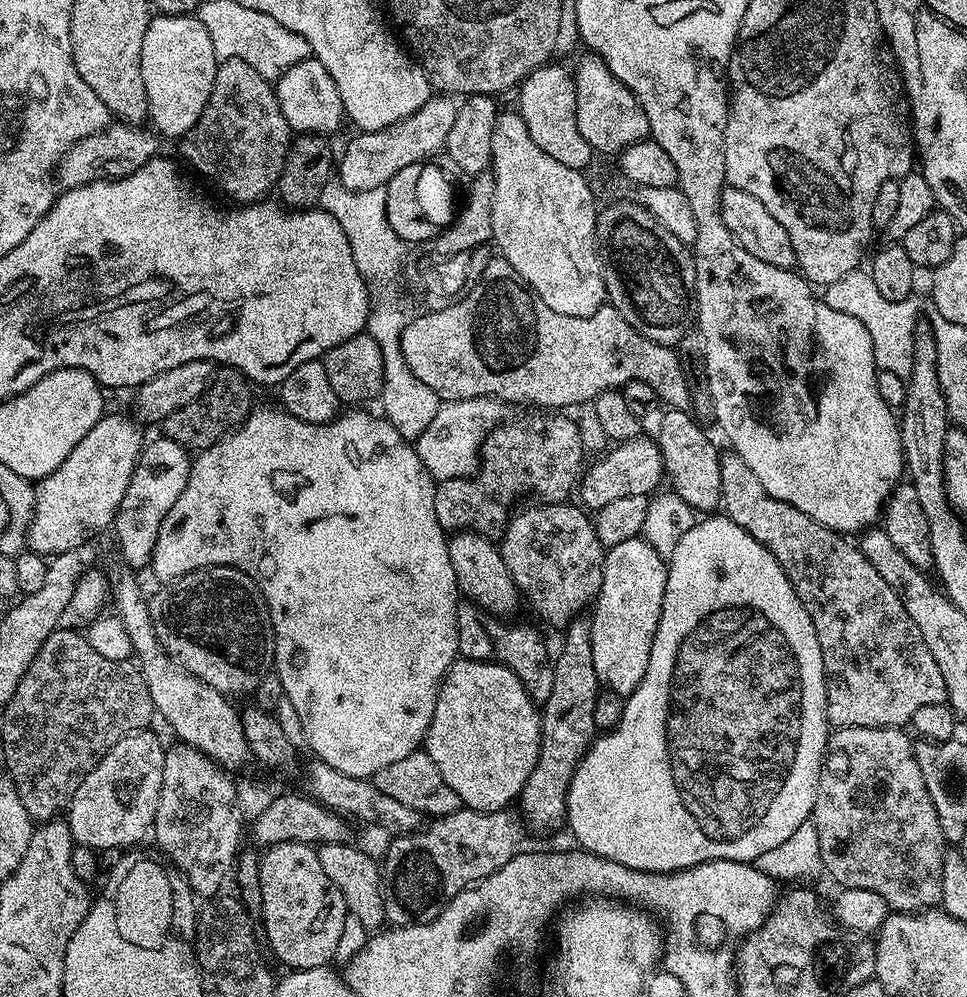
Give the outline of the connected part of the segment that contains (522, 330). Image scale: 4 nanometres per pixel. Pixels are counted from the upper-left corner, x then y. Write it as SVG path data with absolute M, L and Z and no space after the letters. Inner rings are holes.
M503 258L495 259L485 266L480 281L476 285L473 283L467 289L466 294L461 295L455 302L445 303L440 306L437 312L428 312L425 316L414 317L413 320L411 317L405 323L400 345L402 346L402 354L406 358L406 366L410 366L414 378L418 378L418 382L426 382L426 386L430 386L430 390L434 390L434 394L438 394L441 401L469 400L479 396L494 396L509 405L538 404L541 407L539 409L542 410L572 410L568 408L574 407L575 404L584 404L587 400L588 403L595 401L598 394L623 389L624 385L631 380L638 380L646 382L649 386L654 386L661 405L668 408L690 409L691 398L688 396L687 376L680 365L675 347L667 344L655 344L653 340L648 340L642 334L638 334L634 330L634 326L630 326L630 322L626 322L626 318L622 318L622 314L618 309L611 306L602 307L594 315L586 318L574 318L566 314L558 314L554 310L550 310L550 306L546 306L546 302L542 302L542 298L536 296L536 293L528 287L525 280L518 274L518 270L514 270L514 266L510 266L510 262L506 262Z

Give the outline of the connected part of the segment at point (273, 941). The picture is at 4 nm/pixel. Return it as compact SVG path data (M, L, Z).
M293 840L271 845L260 857L260 874L264 916L262 932L270 952L272 947L271 955L276 955L282 963L289 964L287 967L292 970L331 965L336 960L338 938L342 938L342 926L349 916L348 907L342 898L342 890L338 890L338 886L334 886L326 870L322 870L322 862L318 862L316 848L311 844L299 844Z

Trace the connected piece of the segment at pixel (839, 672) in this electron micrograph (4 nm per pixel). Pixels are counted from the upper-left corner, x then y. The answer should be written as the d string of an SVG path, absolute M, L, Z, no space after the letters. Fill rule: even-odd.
M735 454L720 457L722 470L722 494L720 503L723 515L729 516L746 534L750 534L782 566L786 578L794 586L800 601L806 606L818 634L818 646L824 659L824 674L828 681L828 722L833 729L838 728L898 728L907 725L914 710L930 706L934 702L945 703L948 699L946 682L930 646L922 642L922 633L914 626L914 618L906 614L906 606L898 594L874 570L874 566L851 539L830 530L814 518L802 514L794 506L766 494L762 482L754 478L754 470L742 462Z

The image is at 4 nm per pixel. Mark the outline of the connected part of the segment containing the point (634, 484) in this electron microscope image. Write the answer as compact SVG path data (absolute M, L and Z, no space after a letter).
M641 434L634 440L625 440L612 446L612 449L593 466L583 473L578 484L579 503L588 510L599 510L618 498L630 498L632 495L651 497L661 487L665 479L664 459L660 446L655 439Z

